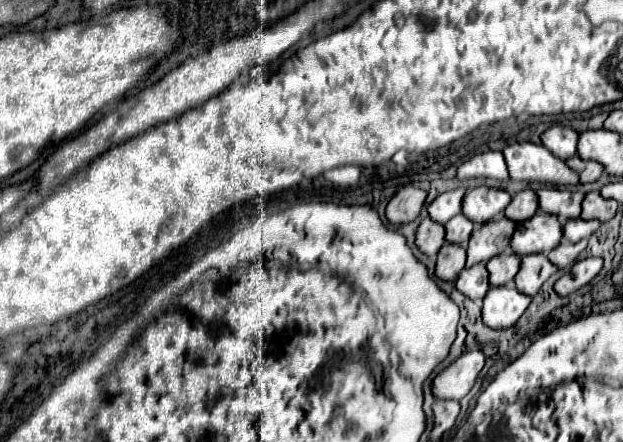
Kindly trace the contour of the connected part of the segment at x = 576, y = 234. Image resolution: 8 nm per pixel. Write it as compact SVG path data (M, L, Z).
M567 219L563 225L563 237L577 243L583 237L591 237L599 229L599 221L583 221L583 219Z

